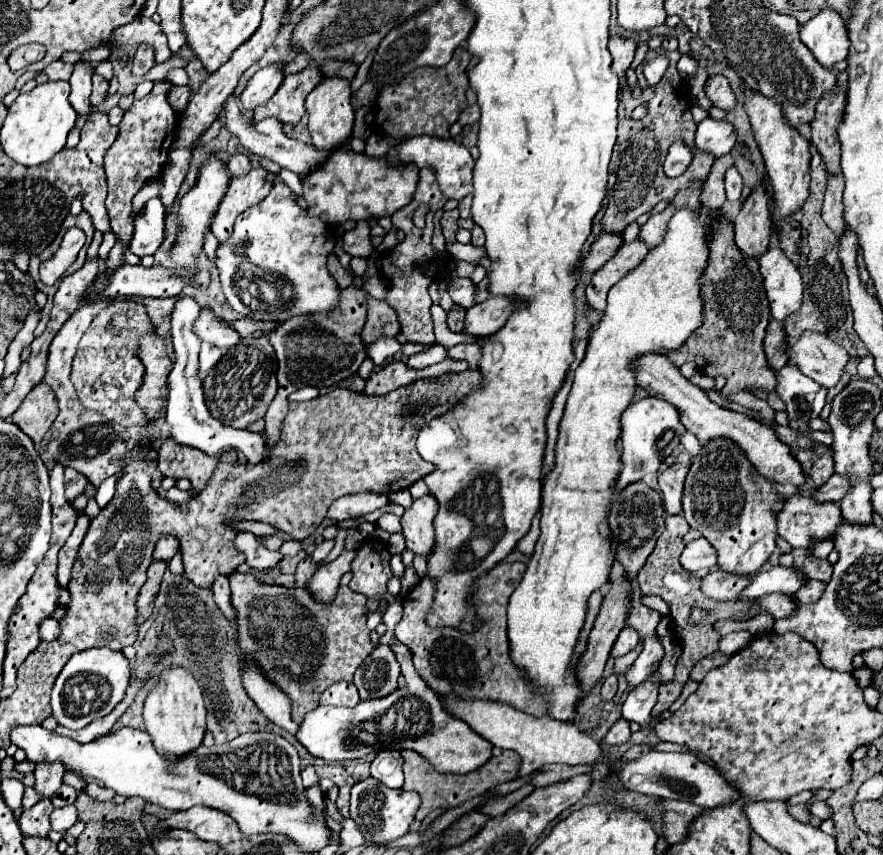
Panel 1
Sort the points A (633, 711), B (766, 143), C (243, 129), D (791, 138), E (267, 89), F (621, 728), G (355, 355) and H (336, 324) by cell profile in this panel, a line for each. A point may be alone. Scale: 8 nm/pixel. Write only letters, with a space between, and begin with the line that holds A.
A
B D
C
E
F
G H

